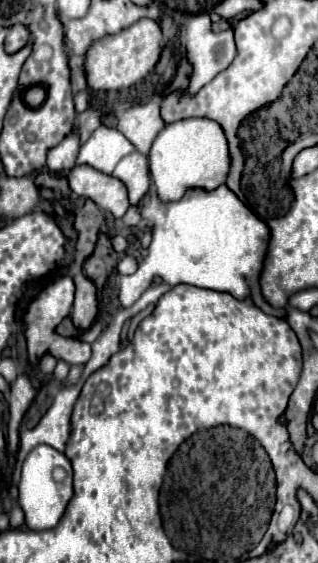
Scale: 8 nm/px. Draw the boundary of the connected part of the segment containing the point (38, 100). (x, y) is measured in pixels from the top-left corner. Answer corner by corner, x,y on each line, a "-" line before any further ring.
35,85
35,87
29,87
29,89
25,91
23,99
25,99
25,103
27,103
29,107
39,107
39,105
45,101
45,95
43,95
43,89

